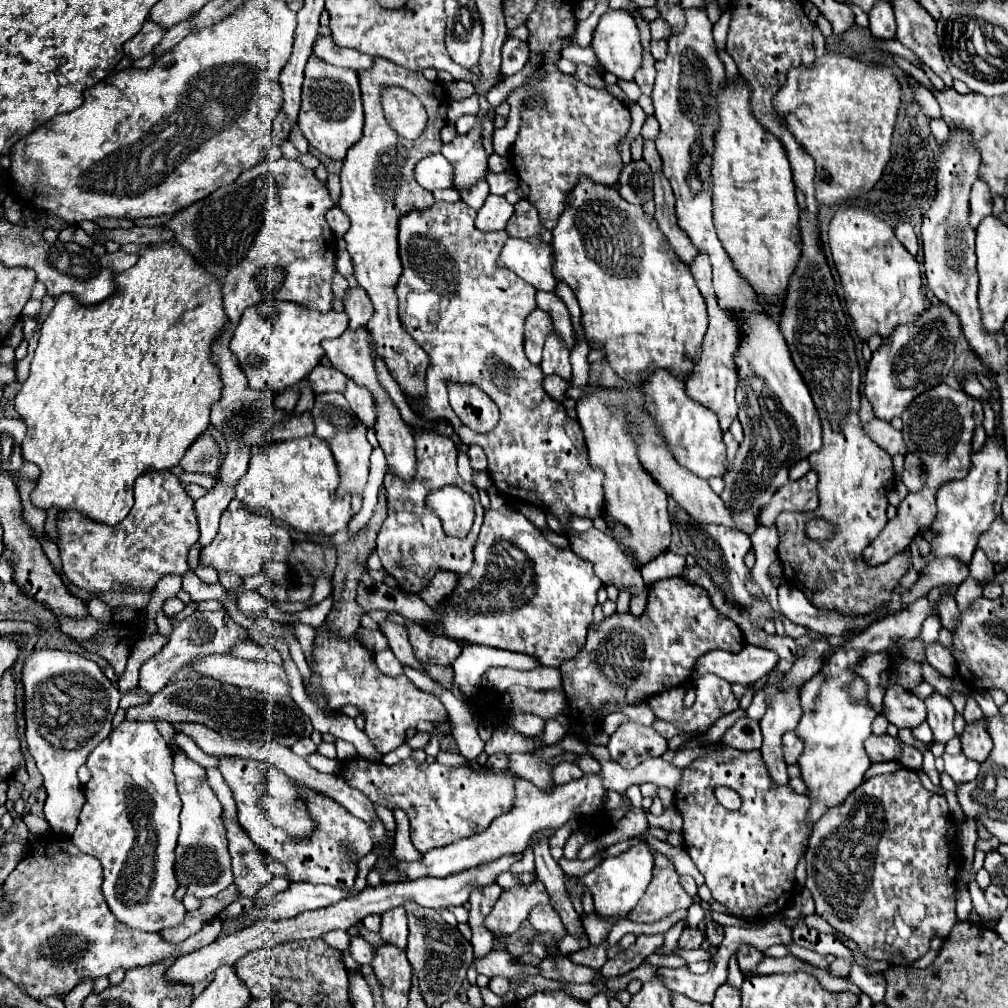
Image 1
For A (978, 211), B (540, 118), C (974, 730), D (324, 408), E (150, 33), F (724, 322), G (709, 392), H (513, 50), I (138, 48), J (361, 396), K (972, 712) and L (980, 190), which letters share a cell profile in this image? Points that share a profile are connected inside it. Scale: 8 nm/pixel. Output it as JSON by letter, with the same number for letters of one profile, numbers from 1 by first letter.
{"A":1,"B":2,"C":3,"D":4,"E":5,"F":6,"G":6,"H":7,"I":5,"J":8,"K":9,"L":1}

